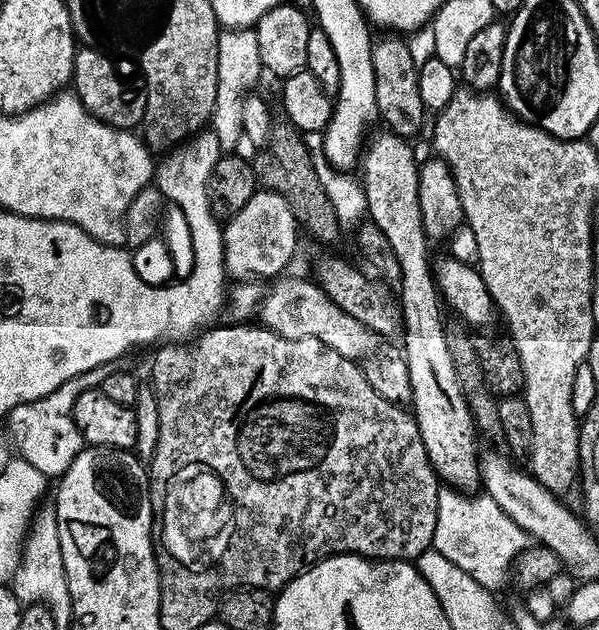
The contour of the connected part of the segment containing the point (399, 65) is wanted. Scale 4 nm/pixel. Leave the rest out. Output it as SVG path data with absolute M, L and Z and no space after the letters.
M387 34L384 40L376 39L372 50L373 73L376 79L376 110L378 119L384 120L386 131L395 136L412 138L423 128L425 109L421 102L421 90L417 86L419 64L399 34Z

